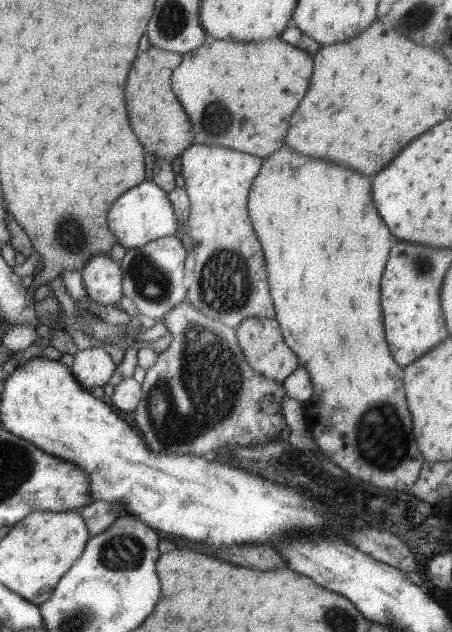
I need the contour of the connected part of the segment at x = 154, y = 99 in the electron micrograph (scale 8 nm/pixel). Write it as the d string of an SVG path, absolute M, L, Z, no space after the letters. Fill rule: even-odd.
M148 47L144 53L138 53L126 79L126 111L134 135L138 137L144 151L169 164L182 150L193 143L192 127L171 88L171 73L180 60L181 55L176 52ZM148 83L158 83L158 85L148 85Z

